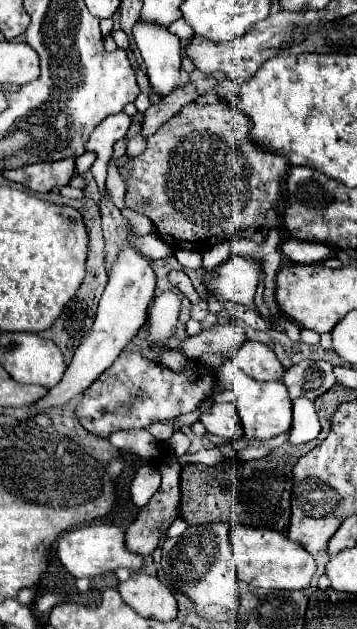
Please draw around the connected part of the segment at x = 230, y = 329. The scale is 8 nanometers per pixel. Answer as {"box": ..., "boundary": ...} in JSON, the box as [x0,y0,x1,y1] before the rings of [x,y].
{"box":[182,324,245,359],"boundary":[[[237,324],[213,326],[197,336],[188,336],[182,342],[182,351],[188,359],[198,359],[201,354],[215,352],[221,356],[233,356],[245,342],[245,330]]]}

